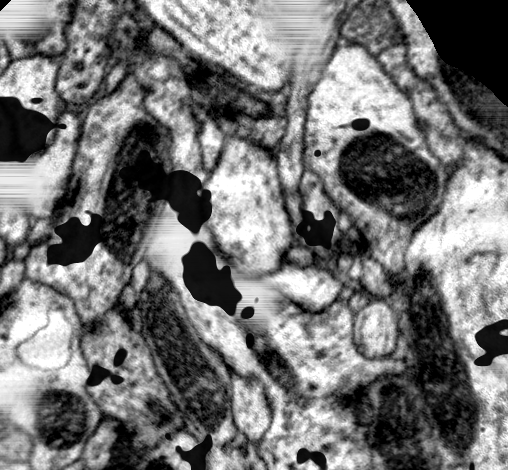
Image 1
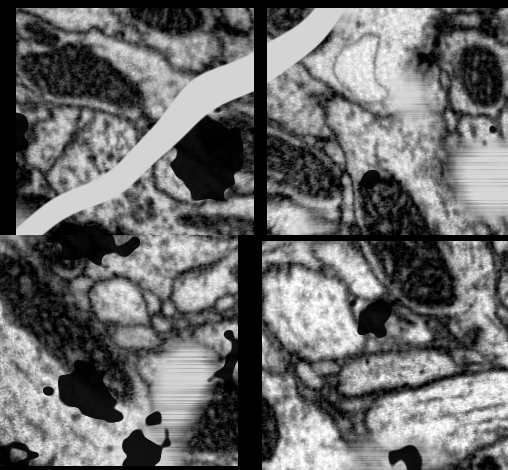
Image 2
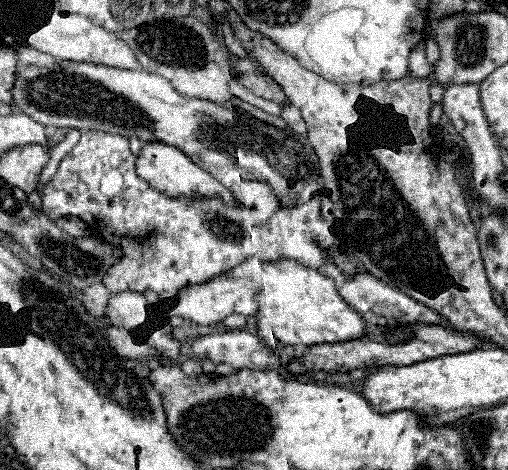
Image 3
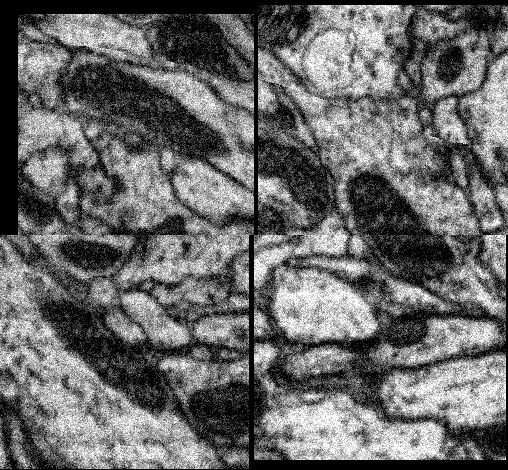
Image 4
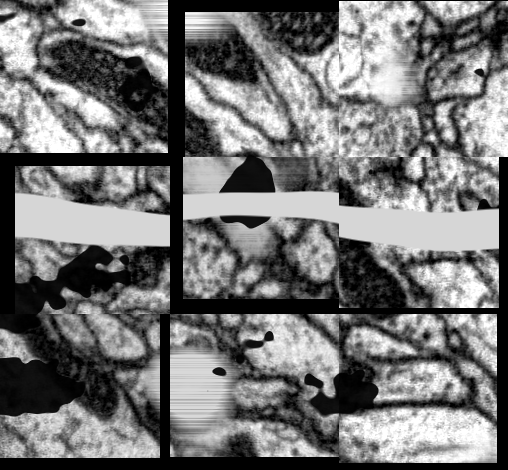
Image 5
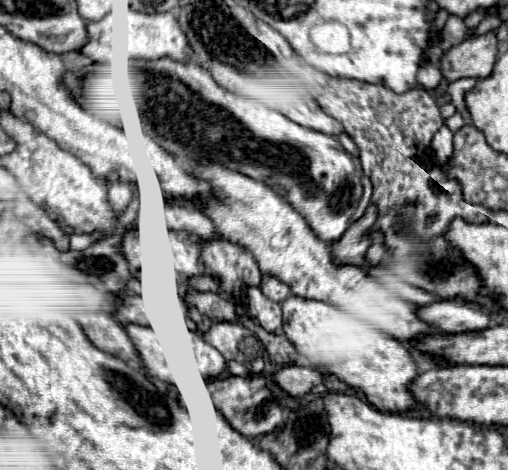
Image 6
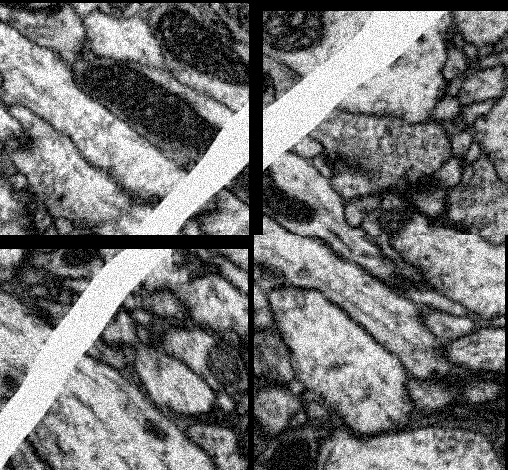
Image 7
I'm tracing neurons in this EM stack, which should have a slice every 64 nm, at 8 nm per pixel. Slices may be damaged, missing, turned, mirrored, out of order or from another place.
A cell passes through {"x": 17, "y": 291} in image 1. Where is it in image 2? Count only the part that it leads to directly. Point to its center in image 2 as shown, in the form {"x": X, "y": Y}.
{"x": 369, "y": 41}

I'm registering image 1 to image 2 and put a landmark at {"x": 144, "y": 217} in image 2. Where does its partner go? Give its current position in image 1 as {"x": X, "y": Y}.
{"x": 306, "y": 396}

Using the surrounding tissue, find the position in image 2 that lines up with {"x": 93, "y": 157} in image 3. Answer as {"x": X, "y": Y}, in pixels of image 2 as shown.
{"x": 104, "y": 144}

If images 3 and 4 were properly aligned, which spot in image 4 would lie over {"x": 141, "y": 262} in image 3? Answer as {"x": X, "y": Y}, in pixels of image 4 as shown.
{"x": 146, "y": 253}

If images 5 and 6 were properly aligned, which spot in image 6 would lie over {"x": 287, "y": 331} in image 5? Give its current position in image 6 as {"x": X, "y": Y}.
{"x": 318, "y": 317}

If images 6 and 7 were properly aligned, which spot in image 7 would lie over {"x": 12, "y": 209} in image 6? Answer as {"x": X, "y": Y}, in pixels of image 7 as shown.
{"x": 6, "y": 189}

